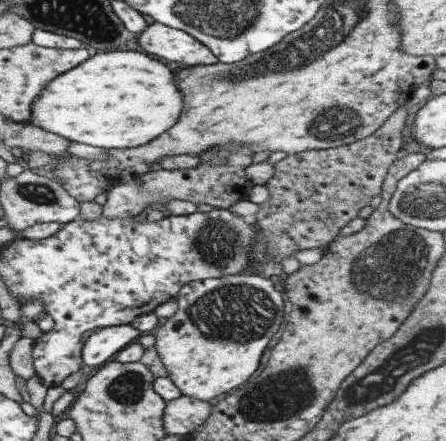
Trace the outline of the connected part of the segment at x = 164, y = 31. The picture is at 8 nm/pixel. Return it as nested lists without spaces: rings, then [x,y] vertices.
[[[154,21],[138,34],[137,41],[148,54],[168,58],[172,62],[186,62],[186,66],[214,65],[220,60],[195,35],[185,32],[182,27],[174,29],[162,22]]]

